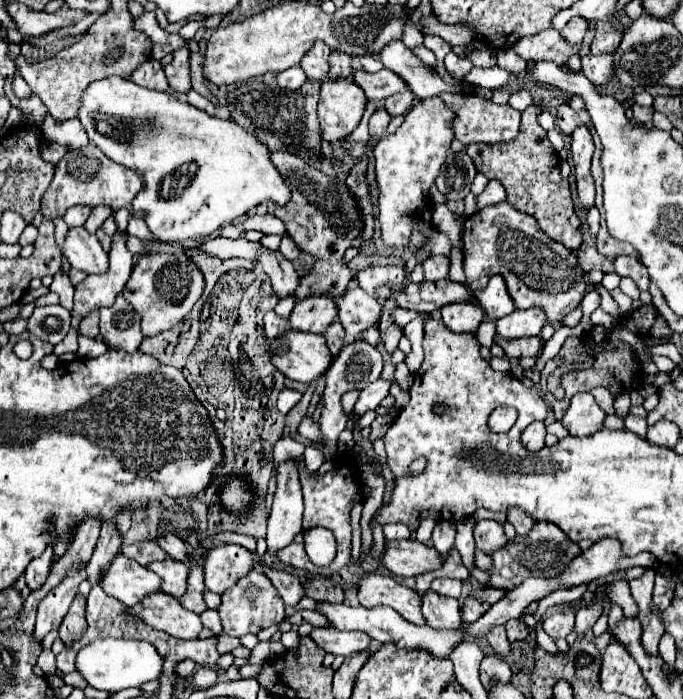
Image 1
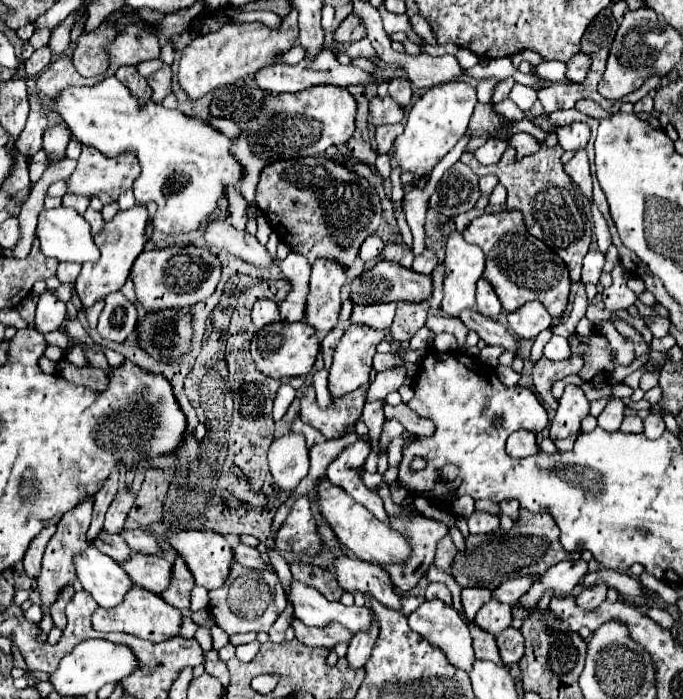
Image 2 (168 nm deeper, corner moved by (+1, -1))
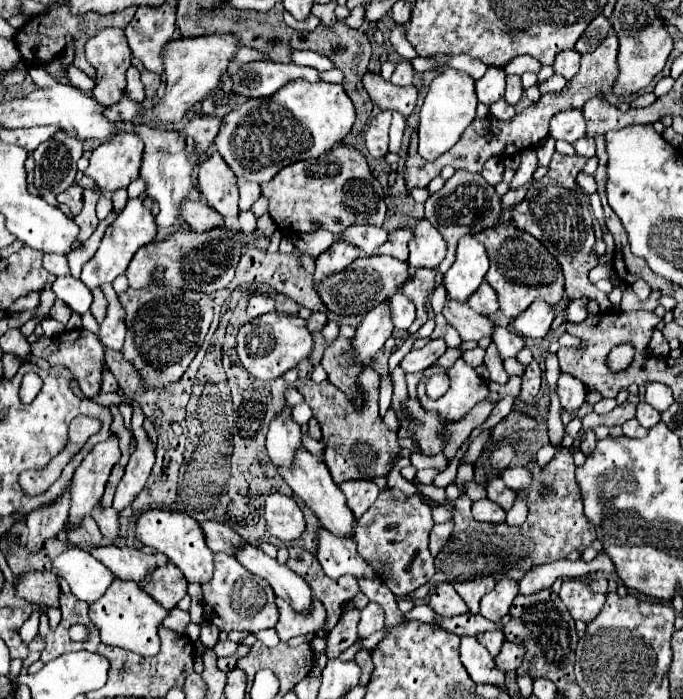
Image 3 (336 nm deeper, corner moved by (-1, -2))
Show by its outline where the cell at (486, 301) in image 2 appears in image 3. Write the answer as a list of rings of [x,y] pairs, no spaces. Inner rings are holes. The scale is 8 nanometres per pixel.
[[[482,282],[480,288],[468,298],[466,302],[472,310],[484,314],[484,316],[492,316],[494,312],[498,312],[498,300],[496,300],[496,292],[492,290],[492,286],[488,282]]]

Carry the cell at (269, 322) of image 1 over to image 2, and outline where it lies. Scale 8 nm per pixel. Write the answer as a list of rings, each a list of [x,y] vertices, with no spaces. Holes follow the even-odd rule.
[[[258,301],[252,309],[252,321],[254,321],[254,327],[256,329],[262,329],[270,323],[278,323],[280,321],[280,311],[278,311],[278,305],[274,301]]]

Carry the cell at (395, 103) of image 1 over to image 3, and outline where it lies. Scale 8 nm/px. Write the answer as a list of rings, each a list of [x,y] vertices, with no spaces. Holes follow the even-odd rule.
[[[402,60],[396,64],[396,72],[392,74],[390,82],[396,86],[408,86],[408,84],[412,84],[412,78],[414,78],[412,64],[408,60]]]

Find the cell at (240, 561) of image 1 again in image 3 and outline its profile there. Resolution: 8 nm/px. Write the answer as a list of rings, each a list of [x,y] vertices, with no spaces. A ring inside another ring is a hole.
[[[160,508],[142,512],[136,518],[134,536],[144,546],[150,546],[150,548],[166,554],[168,560],[182,570],[182,574],[186,576],[188,582],[204,584],[204,580],[212,578],[212,552],[204,544],[204,532],[200,532],[200,524],[194,518],[190,518],[188,514],[176,512],[176,510],[160,510]]]

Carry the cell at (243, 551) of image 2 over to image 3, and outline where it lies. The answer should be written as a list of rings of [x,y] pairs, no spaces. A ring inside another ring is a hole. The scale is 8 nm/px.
[[[206,520],[200,524],[206,544],[212,552],[228,552],[232,554],[232,548],[236,548],[236,544],[246,544],[246,540],[242,540],[230,526],[216,522],[216,520]]]

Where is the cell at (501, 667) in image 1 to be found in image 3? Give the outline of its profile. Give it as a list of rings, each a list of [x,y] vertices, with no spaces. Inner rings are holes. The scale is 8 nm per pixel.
[[[492,630],[492,632],[480,632],[476,638],[480,640],[480,644],[484,644],[484,646],[488,648],[488,652],[490,652],[492,656],[496,656],[496,654],[500,652],[502,644],[504,644],[504,636],[502,636],[502,632],[500,632],[500,630]]]

